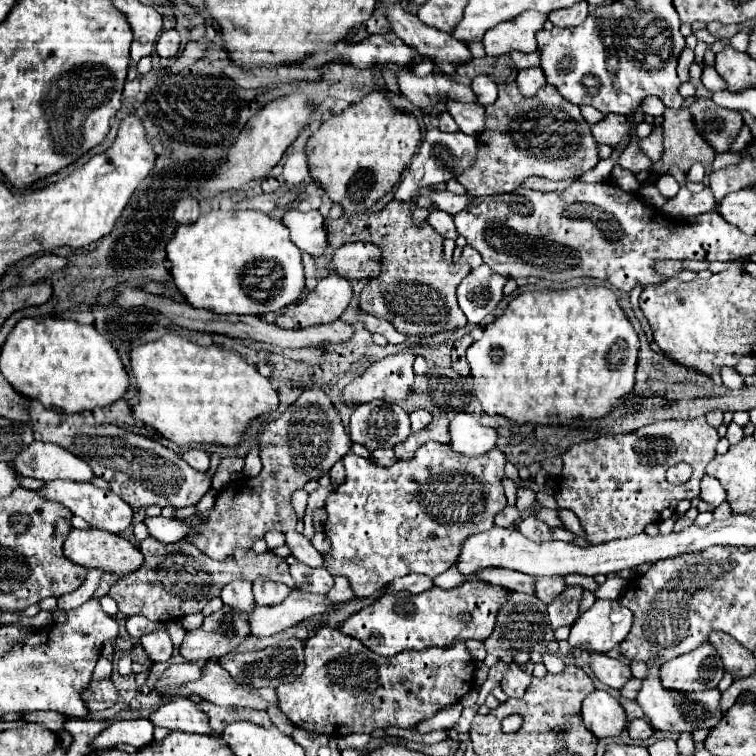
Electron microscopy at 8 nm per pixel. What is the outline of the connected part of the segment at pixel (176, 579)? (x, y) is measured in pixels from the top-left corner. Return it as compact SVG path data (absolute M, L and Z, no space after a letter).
M147 537L145 541L141 541L139 549L145 557L145 565L139 571L121 577L117 583L111 585L107 593L111 599L117 601L119 611L125 613L127 617L143 615L151 621L167 623L171 619L179 619L189 613L199 613L213 597L219 597L221 589L227 583L231 583L237 577L249 579L251 583L257 579L267 579L297 589L297 583L289 573L287 561L277 557L273 551L267 551L263 555L257 555L253 549L235 551L233 559L225 559L225 563L219 563L209 559L193 543L187 541L165 545L153 537Z

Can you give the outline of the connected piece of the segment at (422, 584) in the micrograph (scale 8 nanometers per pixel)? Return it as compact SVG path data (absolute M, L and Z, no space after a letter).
M405 575L405 579L395 579L391 585L383 589L383 593L399 593L399 591L409 591L411 595L419 595L427 589L433 587L433 581L425 575Z

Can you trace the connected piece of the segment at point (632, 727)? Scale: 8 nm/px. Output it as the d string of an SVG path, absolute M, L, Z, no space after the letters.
M643 719L629 721L629 735L631 735L631 739L643 741L643 739L649 739L651 733L653 733L653 729L651 729L651 725L647 721L643 721Z

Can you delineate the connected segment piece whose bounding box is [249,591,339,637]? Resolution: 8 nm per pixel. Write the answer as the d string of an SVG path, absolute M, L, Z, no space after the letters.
M291 591L289 597L277 607L255 607L253 623L249 623L251 635L255 637L275 635L313 615L331 613L335 609L339 609L339 603L329 601L325 595L307 593L307 591Z

